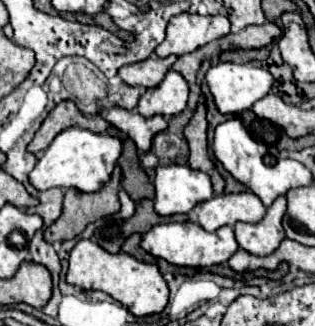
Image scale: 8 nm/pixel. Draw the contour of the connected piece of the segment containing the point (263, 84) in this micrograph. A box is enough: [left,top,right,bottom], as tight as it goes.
[205,63,273,115]

